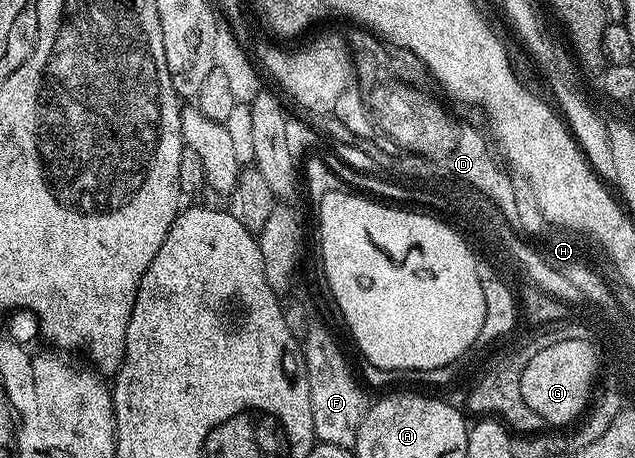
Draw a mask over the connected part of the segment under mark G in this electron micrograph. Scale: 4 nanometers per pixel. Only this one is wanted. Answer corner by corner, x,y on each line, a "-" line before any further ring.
588,339
558,341
537,361
531,362
528,373
523,377
521,395
529,399
532,406
538,406
539,417
543,417
546,425
554,423
554,428
561,429
564,423
571,422
573,418
576,420
589,407
594,394
593,382
597,377
599,379
596,350
598,348

